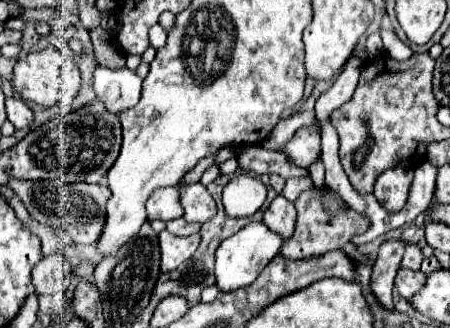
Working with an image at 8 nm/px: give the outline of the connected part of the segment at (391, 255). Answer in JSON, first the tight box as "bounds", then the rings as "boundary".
{"bounds":[372,238,408,308],"boundary":[[[392,238],[392,240],[382,242],[376,264],[372,268],[372,292],[386,308],[394,308],[392,286],[394,286],[394,278],[396,278],[406,246],[408,242],[402,238]]]}

